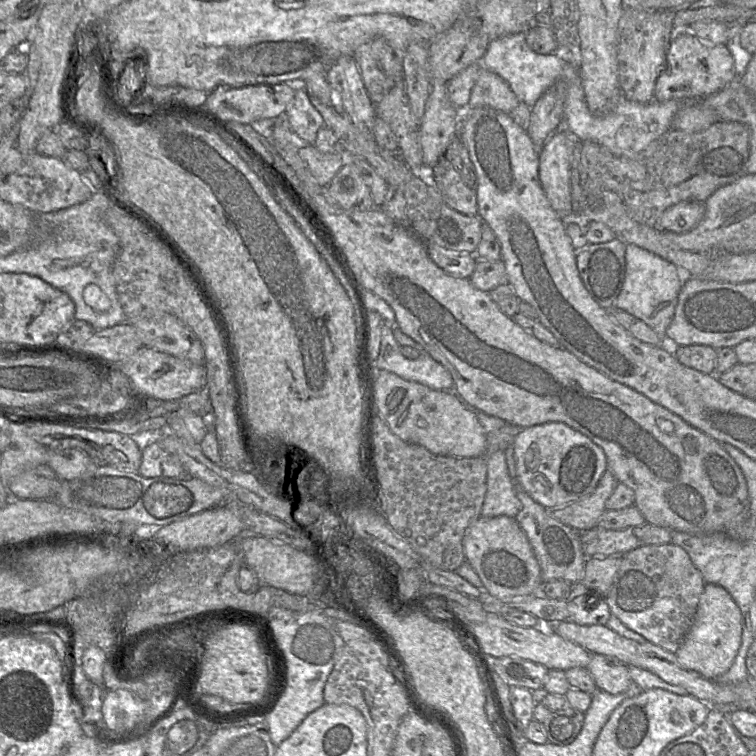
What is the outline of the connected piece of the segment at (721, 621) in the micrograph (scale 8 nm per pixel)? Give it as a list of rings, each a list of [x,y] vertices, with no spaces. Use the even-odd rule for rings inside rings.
[[[705,583],[694,621],[676,652],[679,663],[702,677],[713,680],[733,664],[742,641],[742,614],[729,592],[722,586]]]

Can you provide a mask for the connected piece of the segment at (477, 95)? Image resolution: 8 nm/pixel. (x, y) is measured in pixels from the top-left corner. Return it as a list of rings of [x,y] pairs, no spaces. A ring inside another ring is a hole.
[[[482,66],[472,88],[468,109],[488,106],[510,114],[519,100],[509,84],[496,73]]]

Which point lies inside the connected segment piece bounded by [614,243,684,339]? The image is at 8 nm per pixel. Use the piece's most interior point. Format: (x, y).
(650, 290)

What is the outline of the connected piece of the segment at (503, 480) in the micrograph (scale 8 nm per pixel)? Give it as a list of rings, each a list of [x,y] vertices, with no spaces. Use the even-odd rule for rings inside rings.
[[[496,451],[487,458],[487,491],[481,516],[509,516],[515,518],[521,510],[515,483],[509,475],[504,451]]]

